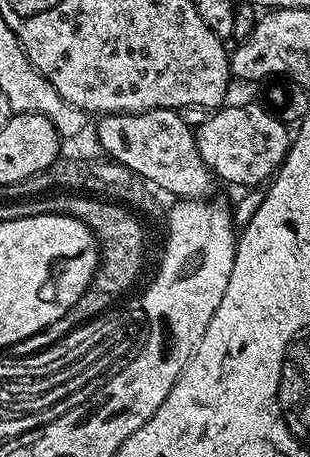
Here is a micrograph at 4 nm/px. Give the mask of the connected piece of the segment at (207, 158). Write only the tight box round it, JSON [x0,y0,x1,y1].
[196,103,292,187]

